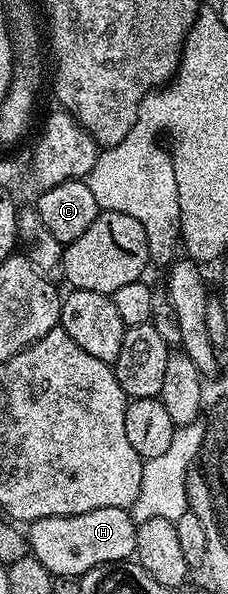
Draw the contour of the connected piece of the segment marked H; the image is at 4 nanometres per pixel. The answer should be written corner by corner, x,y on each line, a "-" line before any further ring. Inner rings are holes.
124,508
88,510
88,514
31,520
28,524
29,555
44,562
46,569
55,578
59,576
81,578
88,570
101,564
129,561
134,556
137,529
138,524

